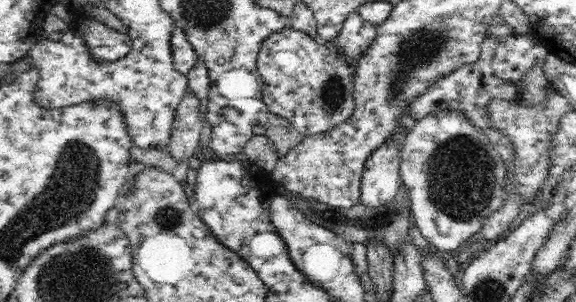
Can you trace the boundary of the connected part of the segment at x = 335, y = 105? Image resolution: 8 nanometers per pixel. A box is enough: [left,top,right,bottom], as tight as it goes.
[256,27,354,136]

